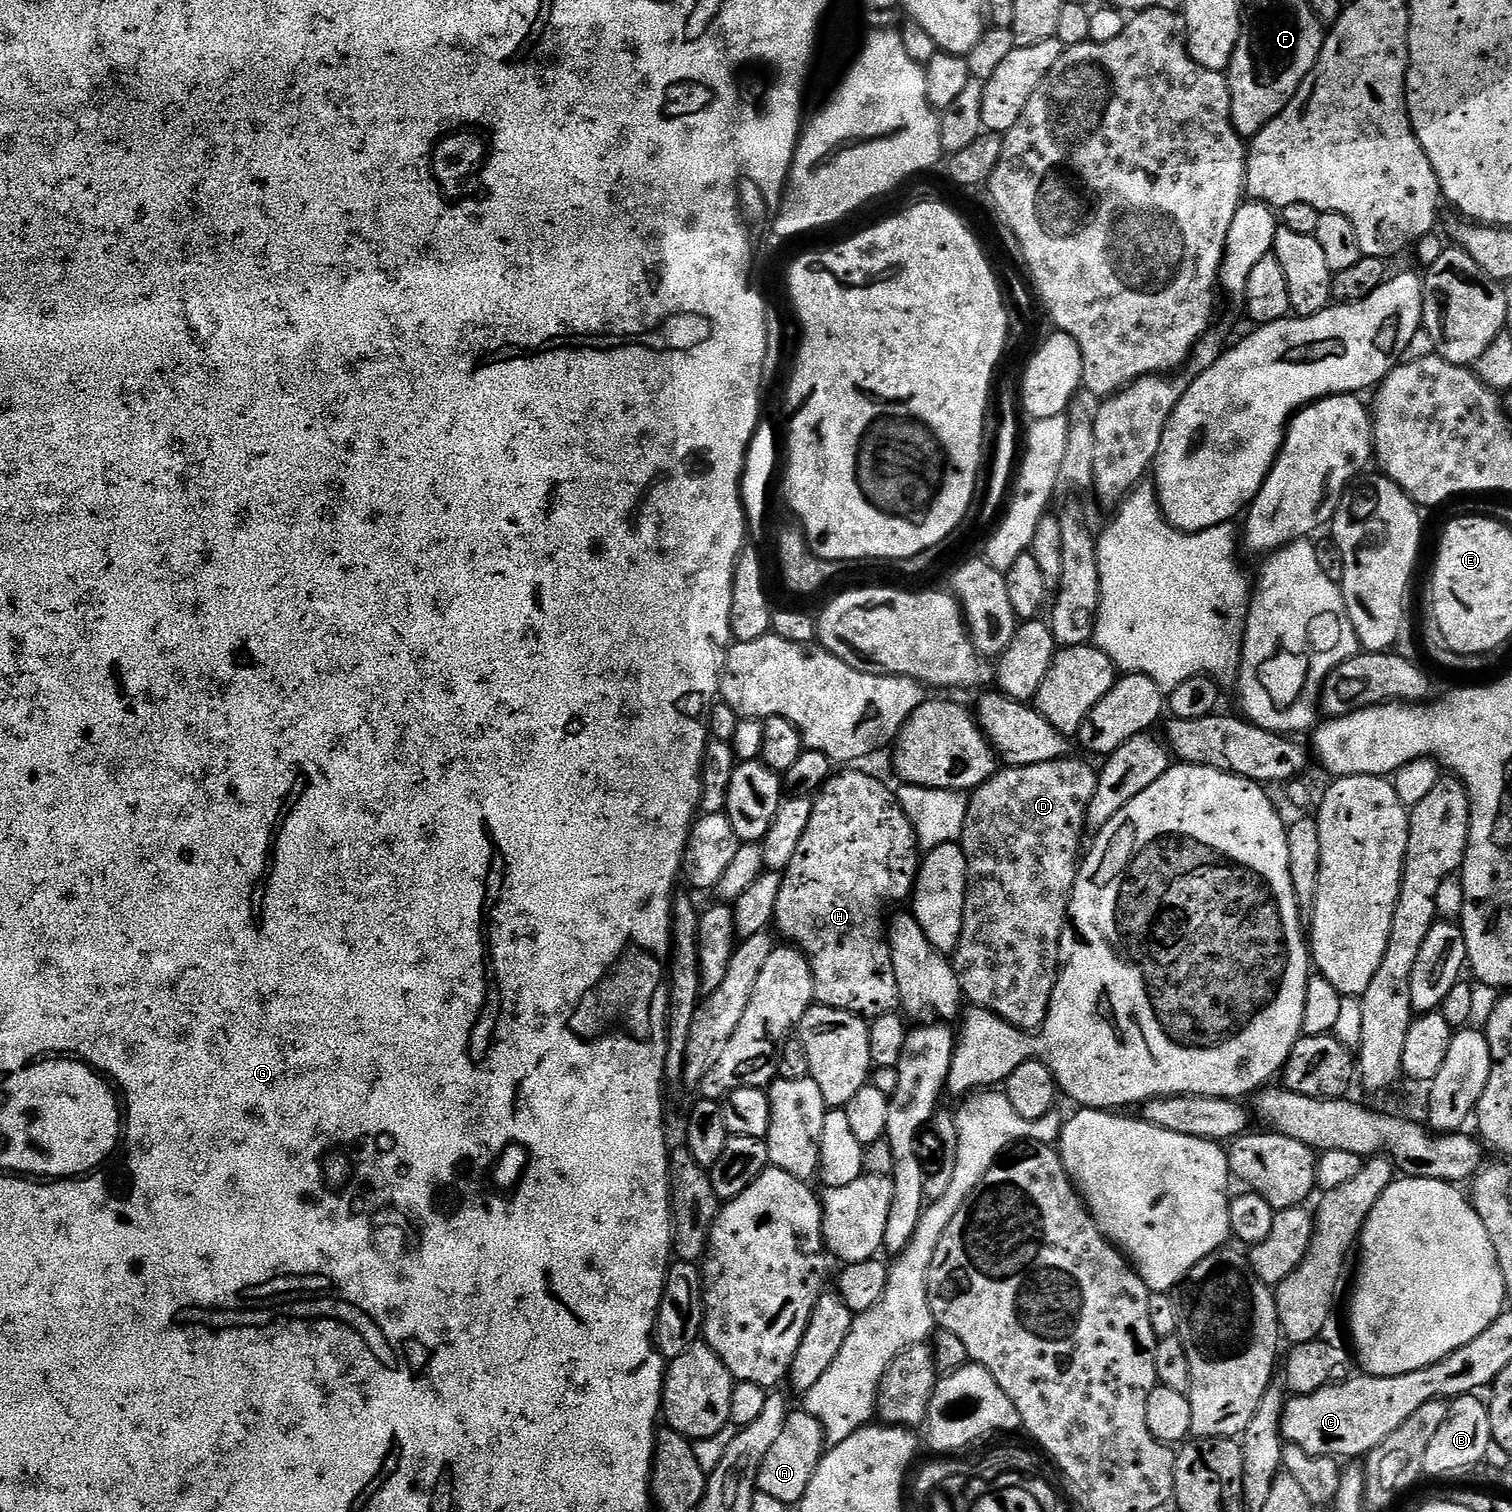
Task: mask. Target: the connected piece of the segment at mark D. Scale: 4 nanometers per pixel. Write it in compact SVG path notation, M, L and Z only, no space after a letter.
M1072 759L1042 762L1038 766L1022 766L1021 768L1001 767L995 776L990 777L981 788L975 789L971 793L966 814L966 826L958 841L968 859L968 889L966 890L966 906L962 918L962 934L954 953L954 967L956 977L960 979L960 991L963 999L969 1005L990 1010L994 1015L1001 1016L1011 1027L1018 1028L1022 1032L1035 1033L1044 1025L1044 1019L1050 1006L1050 998L1054 994L1056 977L1060 974L1062 963L1060 939L1066 931L1068 904L1072 900L1076 870L1082 859L1080 839L1086 836L1084 823L1090 806L1090 798L1094 798L1097 773L1086 761Z

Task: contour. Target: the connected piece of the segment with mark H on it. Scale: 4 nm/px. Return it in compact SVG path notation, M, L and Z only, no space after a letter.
M840 770L829 776L812 800L810 826L806 826L806 834L802 834L794 858L790 858L790 866L782 874L774 928L810 962L817 1005L875 1018L897 1011L900 1004L884 911L888 904L900 904L903 900L905 903L911 897L922 852L906 814L896 801L895 791L868 772L848 771L852 770Z

